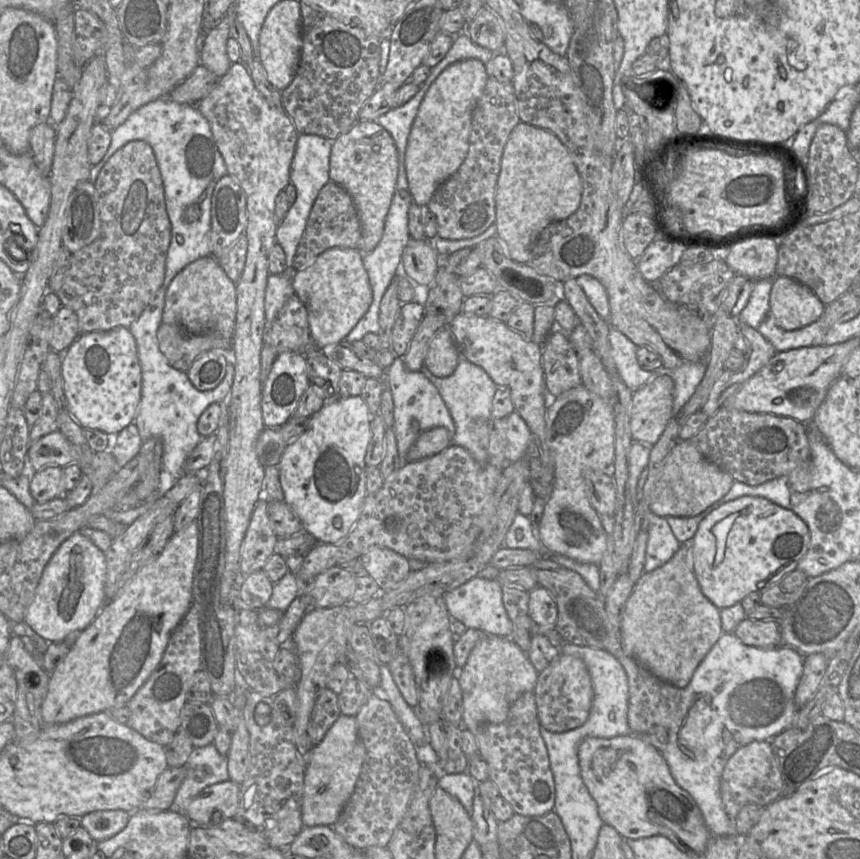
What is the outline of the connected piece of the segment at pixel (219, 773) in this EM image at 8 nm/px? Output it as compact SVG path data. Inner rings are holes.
M208 744L204 747L194 747L186 765L186 776L180 785L175 799L169 810L185 813L190 802L206 787L229 780L228 759L221 755L215 745Z

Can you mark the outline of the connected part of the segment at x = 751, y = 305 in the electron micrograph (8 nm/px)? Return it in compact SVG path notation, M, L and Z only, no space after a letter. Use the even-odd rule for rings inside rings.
M774 278L754 281L749 300L737 317L739 324L757 329L769 314L770 292Z

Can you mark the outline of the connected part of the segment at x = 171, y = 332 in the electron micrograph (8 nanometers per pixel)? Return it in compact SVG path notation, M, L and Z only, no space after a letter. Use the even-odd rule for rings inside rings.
M163 322L158 329L157 338L160 351L169 364L184 372L202 354L211 350L223 352L232 348L232 339L219 335L190 334L179 325Z

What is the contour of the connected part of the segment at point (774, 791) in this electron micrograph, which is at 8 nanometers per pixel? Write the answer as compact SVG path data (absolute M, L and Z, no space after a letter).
M754 741L739 748L723 769L720 791L724 810L730 819L736 820L746 804L753 803L766 807L781 797L784 787L785 782L770 742Z

